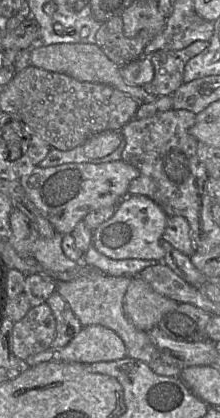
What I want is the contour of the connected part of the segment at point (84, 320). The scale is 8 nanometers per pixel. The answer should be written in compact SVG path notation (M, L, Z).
M91 274L71 281L58 282L56 292L68 302L83 327L101 325L113 330L123 340L127 357L143 361L158 375L180 377L183 368L164 362L147 332L137 329L124 314L123 299L133 277Z

